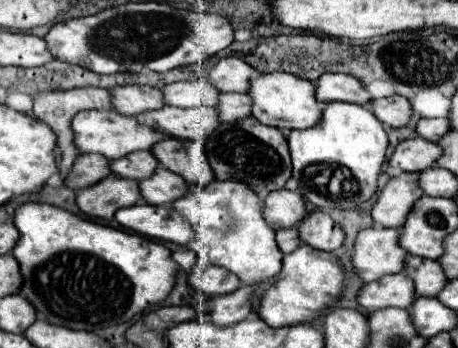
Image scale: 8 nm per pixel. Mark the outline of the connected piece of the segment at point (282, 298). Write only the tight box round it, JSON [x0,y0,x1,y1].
[252,244,344,328]

